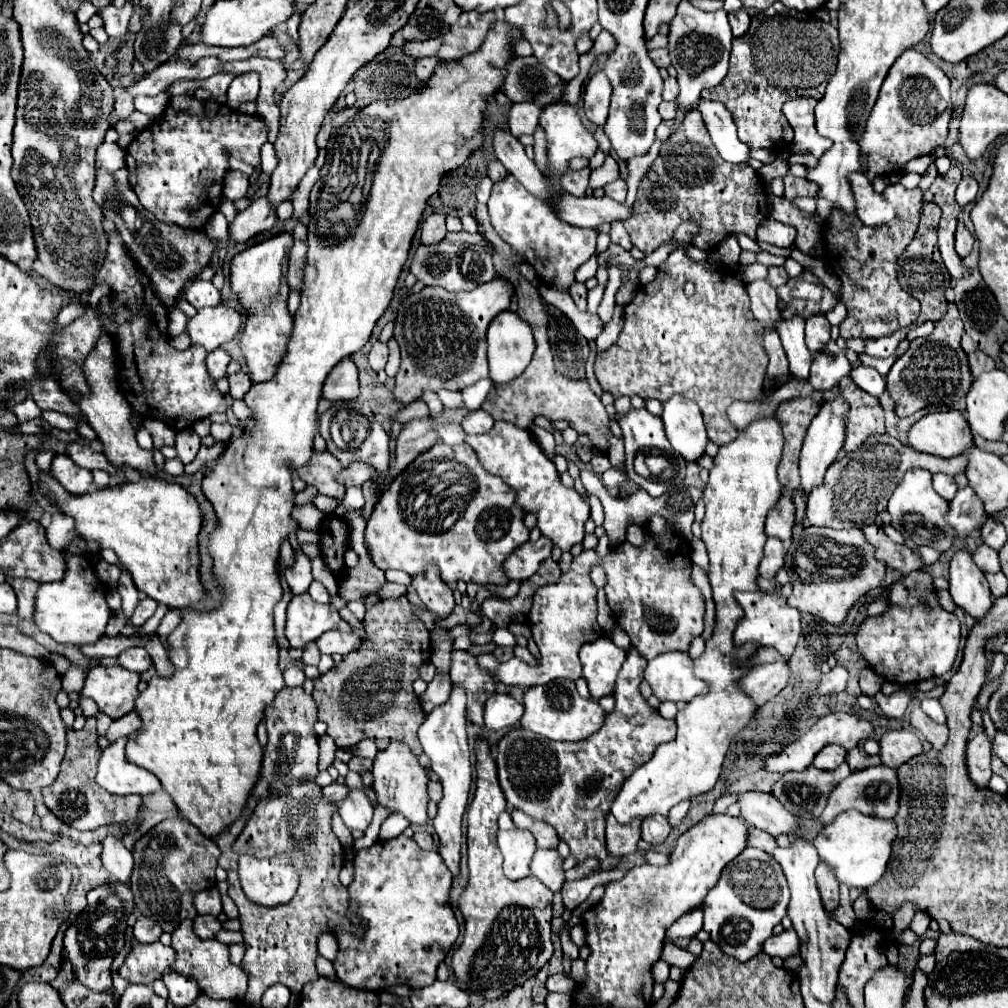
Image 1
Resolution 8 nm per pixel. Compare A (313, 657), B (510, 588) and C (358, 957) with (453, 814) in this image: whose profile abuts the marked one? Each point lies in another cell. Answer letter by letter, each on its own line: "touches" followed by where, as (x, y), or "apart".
A: apart
B: apart
C: touches (446, 865)

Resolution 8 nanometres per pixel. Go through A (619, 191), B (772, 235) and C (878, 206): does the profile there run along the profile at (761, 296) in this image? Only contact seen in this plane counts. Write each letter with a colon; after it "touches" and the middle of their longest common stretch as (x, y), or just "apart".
A: apart
B: apart
C: apart

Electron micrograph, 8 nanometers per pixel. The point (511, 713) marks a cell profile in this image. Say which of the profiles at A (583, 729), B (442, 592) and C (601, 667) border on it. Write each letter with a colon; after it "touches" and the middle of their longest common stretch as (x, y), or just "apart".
A: touches (522, 714)
B: apart
C: apart

